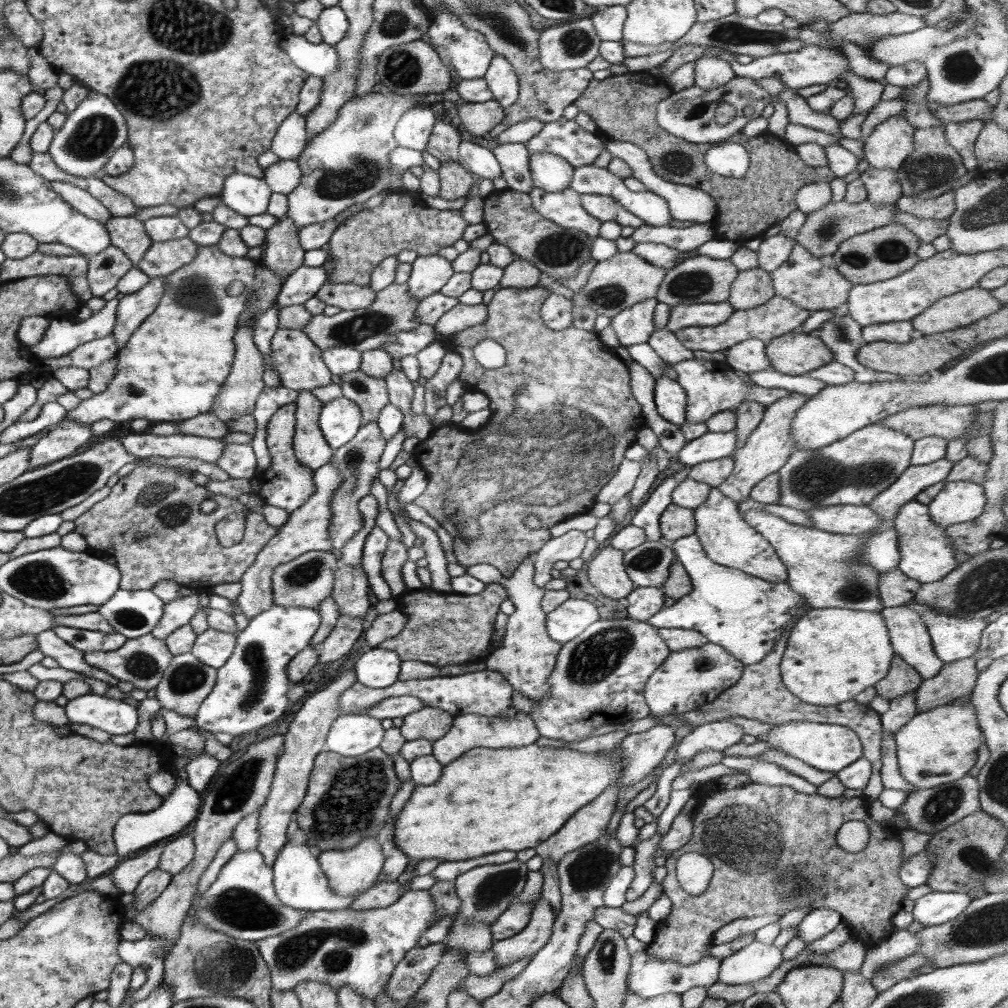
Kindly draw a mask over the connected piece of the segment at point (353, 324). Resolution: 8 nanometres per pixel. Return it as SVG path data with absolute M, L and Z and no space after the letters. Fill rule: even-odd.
M407 283L390 284L376 293L375 301L370 306L356 310L341 310L338 314L328 316L323 312L312 315L310 322L303 331L310 340L321 350L333 346L352 347L360 352L380 348L386 338L400 331L411 331L420 322L415 316L416 307L420 304L419 298L413 298L408 292Z

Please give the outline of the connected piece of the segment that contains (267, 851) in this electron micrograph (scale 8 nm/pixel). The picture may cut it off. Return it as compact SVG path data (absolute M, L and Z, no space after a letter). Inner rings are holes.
M353 670L344 672L338 680L334 680L326 690L312 694L304 706L296 712L294 722L285 733L282 755L279 755L275 776L269 795L259 814L259 843L257 851L264 857L264 862L272 867L282 847L287 843L287 828L294 818L295 810L300 806L306 794L309 776L316 756L325 750L327 736L331 724L339 717L339 698L341 694L356 683Z

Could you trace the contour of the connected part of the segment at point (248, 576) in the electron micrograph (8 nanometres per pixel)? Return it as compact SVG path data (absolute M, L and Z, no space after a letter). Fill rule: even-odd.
M333 458L328 464L313 472L315 484L314 494L300 508L289 513L288 520L278 529L278 532L268 541L256 555L253 565L248 568L240 579L241 590L236 600L240 610L248 620L269 610L274 606L271 576L280 563L287 563L310 551L330 551L333 546L329 535L332 520L331 496L342 482L342 477L333 464Z

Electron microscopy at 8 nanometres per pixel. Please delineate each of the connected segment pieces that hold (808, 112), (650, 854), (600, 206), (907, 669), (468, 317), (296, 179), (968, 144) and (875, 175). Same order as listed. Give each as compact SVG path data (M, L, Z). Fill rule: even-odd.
M786 89L778 96L788 109L788 119L792 124L802 124L807 128L814 128L826 134L830 134L840 139L840 122L823 117L821 112L816 112L810 108L806 99L796 94L793 89Z
M660 833L654 834L651 839L643 840L633 849L635 850L635 861L631 866L635 872L631 886L626 893L626 900L636 900L640 898L646 889L652 884L652 871L657 866L654 864L655 852L657 852L658 842L663 836Z
M582 194L580 198L584 210L601 222L610 220L617 222L620 226L632 226L632 228L638 228L645 224L642 219L618 204L614 198L594 194Z
M895 654L888 675L875 685L875 689L878 695L891 701L903 694L915 691L922 682L923 679L918 672Z
M458 303L448 312L445 312L435 324L438 340L446 340L453 337L461 330L482 324L488 316L487 304L480 303L470 306Z
M281 159L263 170L263 180L272 193L288 195L300 185L301 171L296 161Z
M968 120L966 122L945 123L942 127L944 138L960 156L967 171L975 171L979 167L979 160L974 155L974 146L985 122Z
M868 168L859 180L866 190L868 202L872 202L874 206L897 206L902 192L894 170Z

